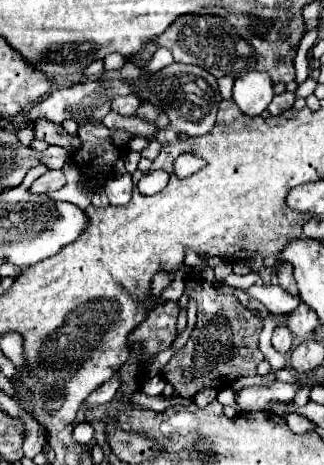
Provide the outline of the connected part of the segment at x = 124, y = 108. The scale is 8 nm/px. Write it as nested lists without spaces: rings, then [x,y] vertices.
[[[127,94],[127,96],[115,96],[111,102],[111,110],[119,112],[121,116],[133,116],[139,108],[139,98],[135,94]]]

